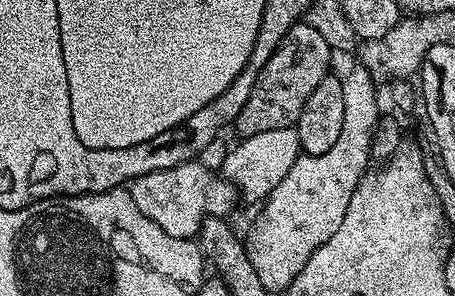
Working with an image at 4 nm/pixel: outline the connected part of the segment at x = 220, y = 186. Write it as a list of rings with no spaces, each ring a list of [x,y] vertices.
[[[199,160],[182,162],[173,168],[161,168],[157,172],[149,172],[145,176],[132,179],[129,183],[133,204],[137,204],[137,208],[141,208],[145,216],[149,216],[149,220],[156,222],[165,232],[169,232],[169,236],[194,239],[199,229],[203,227],[204,220],[231,216],[235,210],[235,201],[240,201],[240,191],[230,180],[224,178],[222,173],[215,171],[214,174],[209,167],[202,166],[201,163]]]

